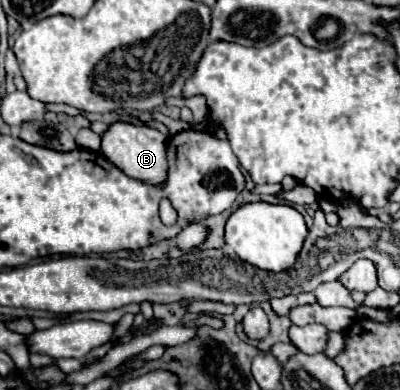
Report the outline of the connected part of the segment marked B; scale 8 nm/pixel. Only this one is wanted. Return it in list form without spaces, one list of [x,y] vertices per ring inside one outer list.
[[[115,122],[103,134],[101,152],[111,164],[115,164],[129,178],[141,180],[145,184],[161,186],[167,180],[167,140],[169,140],[167,134],[161,134],[161,132],[157,132],[145,124],[133,126],[133,124]]]

